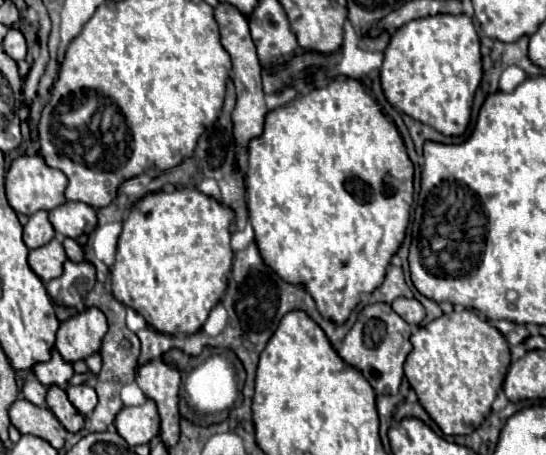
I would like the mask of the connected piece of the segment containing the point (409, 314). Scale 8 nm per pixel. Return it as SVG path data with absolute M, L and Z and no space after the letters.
M397 298L391 306L409 324L421 324L425 320L425 308L415 298Z

